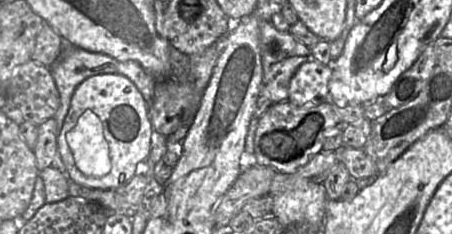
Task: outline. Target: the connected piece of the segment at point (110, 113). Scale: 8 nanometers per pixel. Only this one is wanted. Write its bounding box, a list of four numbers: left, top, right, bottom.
[57,73,153,189]

